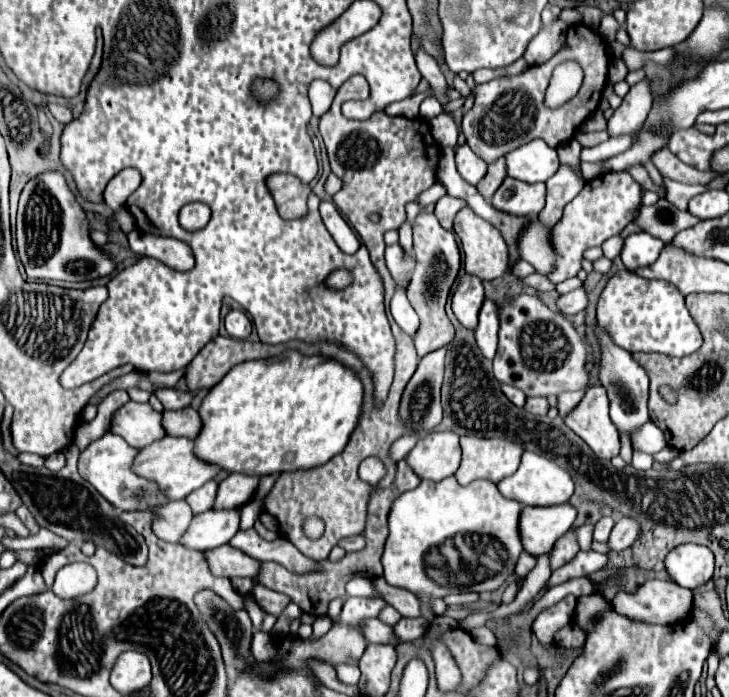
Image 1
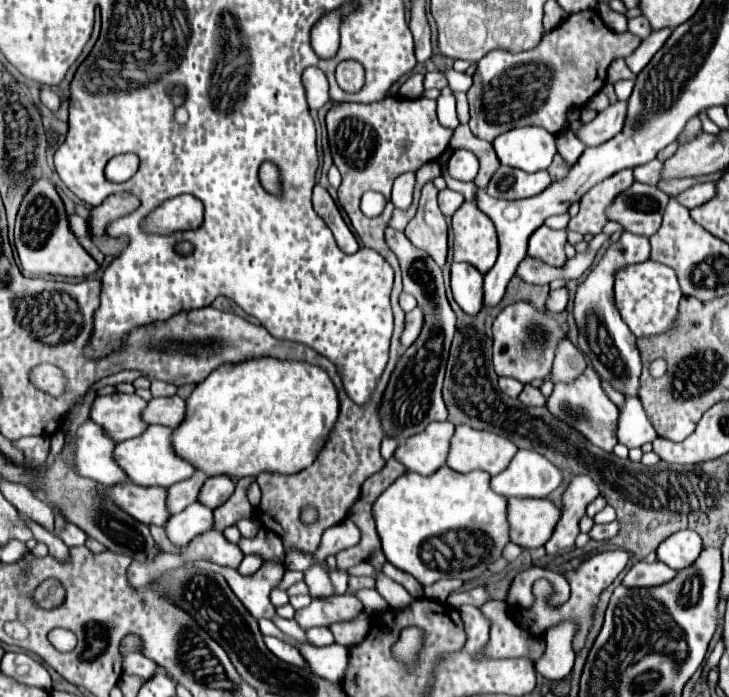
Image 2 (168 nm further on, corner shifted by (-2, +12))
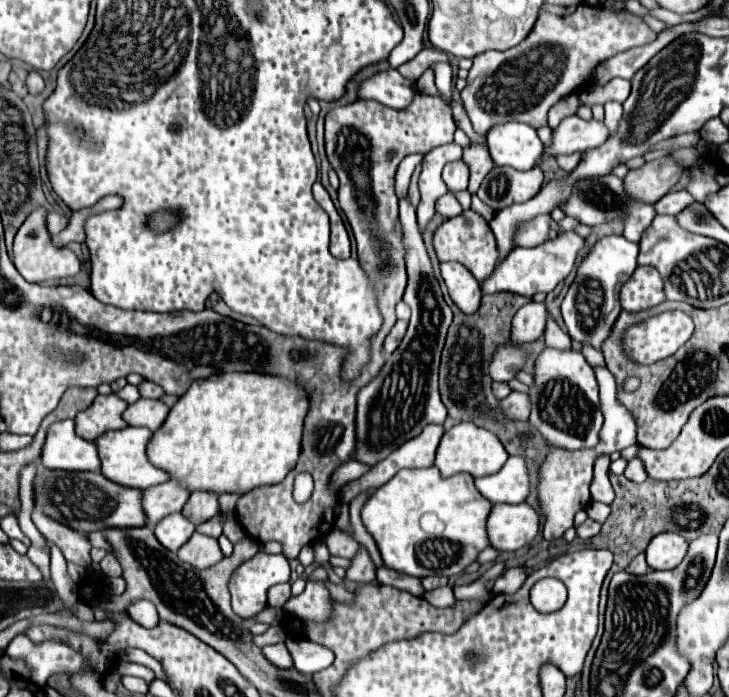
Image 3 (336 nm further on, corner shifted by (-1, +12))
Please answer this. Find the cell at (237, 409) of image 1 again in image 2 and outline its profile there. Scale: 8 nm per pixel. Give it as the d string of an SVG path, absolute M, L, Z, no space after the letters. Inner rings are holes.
M261 356L237 364L223 364L207 376L187 398L187 416L173 432L175 452L189 460L195 468L209 476L229 474L235 478L257 476L261 472L295 474L307 468L315 458L333 424L339 416L339 396L327 370L313 364L291 364L291 360L277 360Z

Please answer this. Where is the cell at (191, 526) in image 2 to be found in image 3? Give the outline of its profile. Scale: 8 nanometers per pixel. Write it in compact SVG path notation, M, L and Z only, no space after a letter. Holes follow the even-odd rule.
M176 512L160 520L154 528L154 534L160 540L160 544L164 544L164 548L176 552L194 534L194 530L196 530L194 524L186 520L180 512Z

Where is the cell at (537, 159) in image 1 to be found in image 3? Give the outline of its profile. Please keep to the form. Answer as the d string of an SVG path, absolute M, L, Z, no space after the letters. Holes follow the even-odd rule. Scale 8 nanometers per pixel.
M522 122L496 124L496 128L488 132L486 142L496 166L530 170L542 154L542 142L536 130Z

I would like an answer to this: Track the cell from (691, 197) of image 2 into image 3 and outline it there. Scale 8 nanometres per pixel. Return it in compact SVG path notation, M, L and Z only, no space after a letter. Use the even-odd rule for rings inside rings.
M682 190L682 192L668 192L668 196L662 196L654 204L654 208L656 208L658 214L672 214L674 216L674 214L684 210L692 202L694 202L694 198L686 190Z

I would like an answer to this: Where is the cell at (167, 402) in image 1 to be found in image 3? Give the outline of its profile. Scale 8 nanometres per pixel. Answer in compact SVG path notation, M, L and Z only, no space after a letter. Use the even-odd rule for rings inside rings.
M142 380L142 384L138 384L138 392L142 398L160 398L164 394L164 390L158 384L146 382L146 380Z

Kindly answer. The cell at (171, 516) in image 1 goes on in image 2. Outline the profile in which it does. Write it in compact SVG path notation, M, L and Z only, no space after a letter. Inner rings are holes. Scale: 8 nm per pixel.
M129 482L107 488L107 494L117 506L121 506L127 514L131 514L135 520L143 524L165 526L169 520L171 512L165 504L167 488L159 488L159 486L145 488Z

